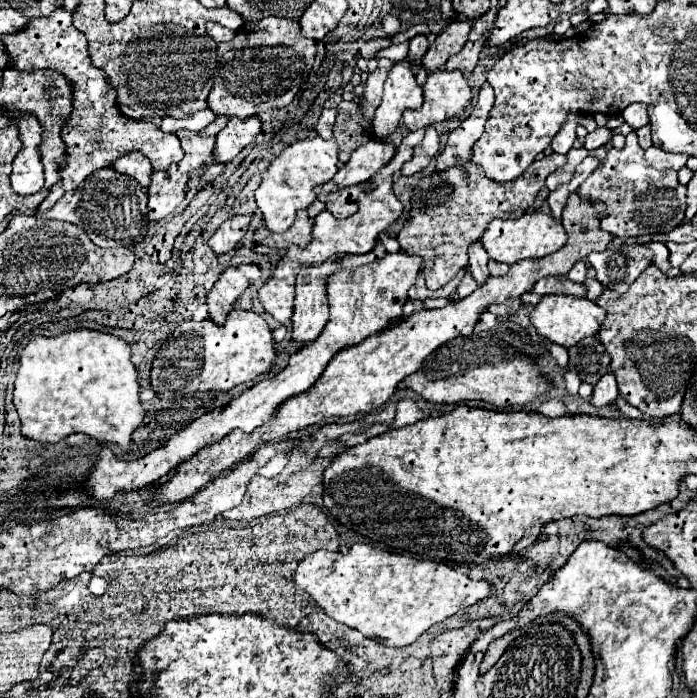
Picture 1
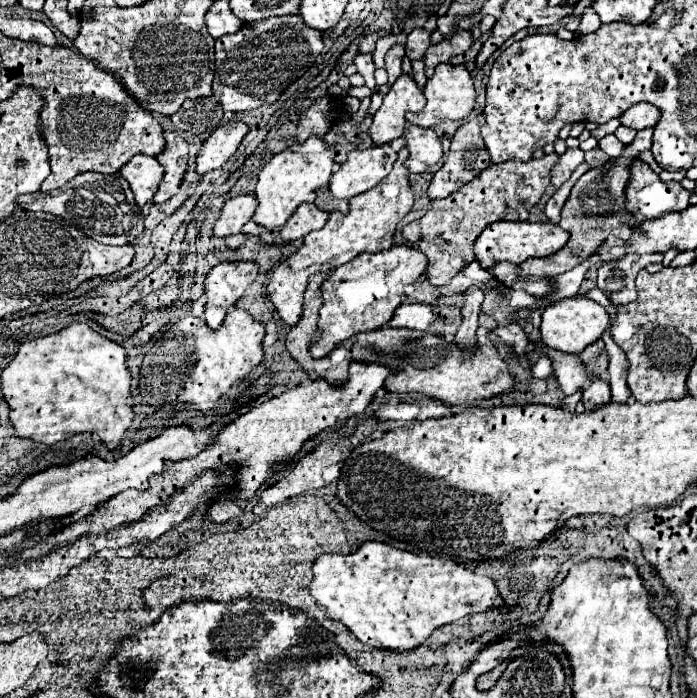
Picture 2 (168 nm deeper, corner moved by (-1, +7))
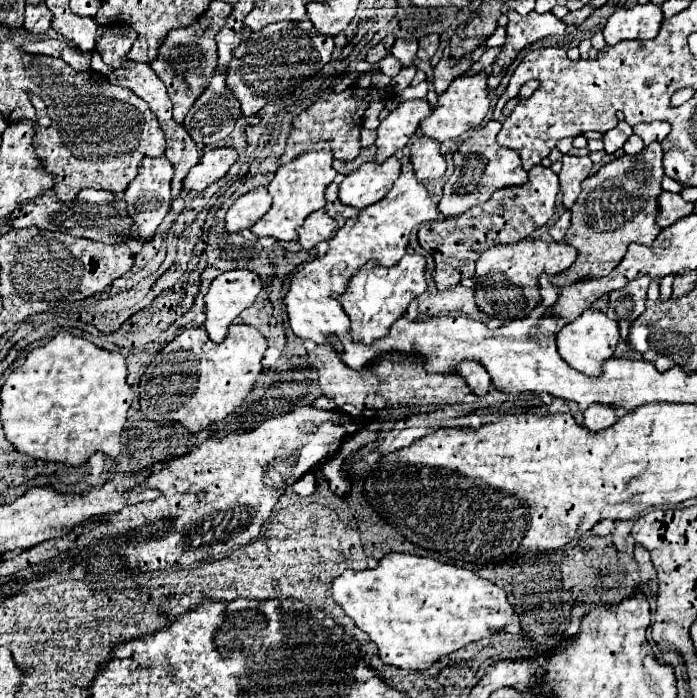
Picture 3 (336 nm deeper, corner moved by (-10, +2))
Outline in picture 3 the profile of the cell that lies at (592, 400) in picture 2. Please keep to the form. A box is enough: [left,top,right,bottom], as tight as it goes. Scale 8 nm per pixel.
[584,405,616,431]

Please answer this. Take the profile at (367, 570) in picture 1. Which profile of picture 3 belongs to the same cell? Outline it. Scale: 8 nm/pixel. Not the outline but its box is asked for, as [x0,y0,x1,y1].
[332,553,520,669]

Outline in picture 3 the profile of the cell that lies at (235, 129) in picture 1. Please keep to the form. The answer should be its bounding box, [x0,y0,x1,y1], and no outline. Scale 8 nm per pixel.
[184,147,238,191]

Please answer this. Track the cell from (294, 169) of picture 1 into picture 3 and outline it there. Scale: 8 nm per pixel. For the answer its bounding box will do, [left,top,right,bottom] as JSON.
[250,141,338,241]

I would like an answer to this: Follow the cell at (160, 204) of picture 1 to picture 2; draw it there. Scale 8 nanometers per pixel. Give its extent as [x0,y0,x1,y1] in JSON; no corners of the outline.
[153,130,189,204]

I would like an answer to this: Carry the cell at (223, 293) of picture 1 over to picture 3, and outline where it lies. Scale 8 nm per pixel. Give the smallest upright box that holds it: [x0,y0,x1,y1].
[204,273,252,343]

